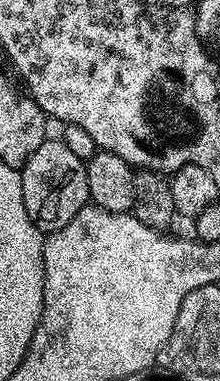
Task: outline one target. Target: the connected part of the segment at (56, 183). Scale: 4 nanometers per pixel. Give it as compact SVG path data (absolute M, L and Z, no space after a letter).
M47 138L31 158L19 169L23 186L23 206L36 222L42 233L48 234L67 226L81 208L90 203L87 186L86 161L80 160L67 150L64 139Z

